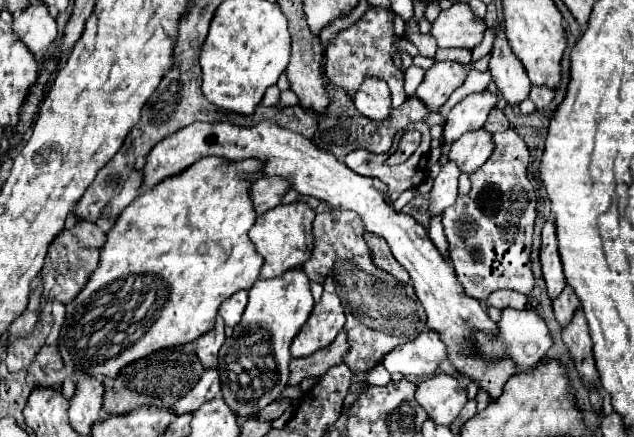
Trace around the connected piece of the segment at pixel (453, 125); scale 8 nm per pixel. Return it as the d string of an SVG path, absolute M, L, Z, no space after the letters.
M485 90L479 94L469 94L457 102L447 116L447 124L443 126L443 144L453 144L465 132L483 128L485 118L489 110L495 108L497 100L497 94Z

